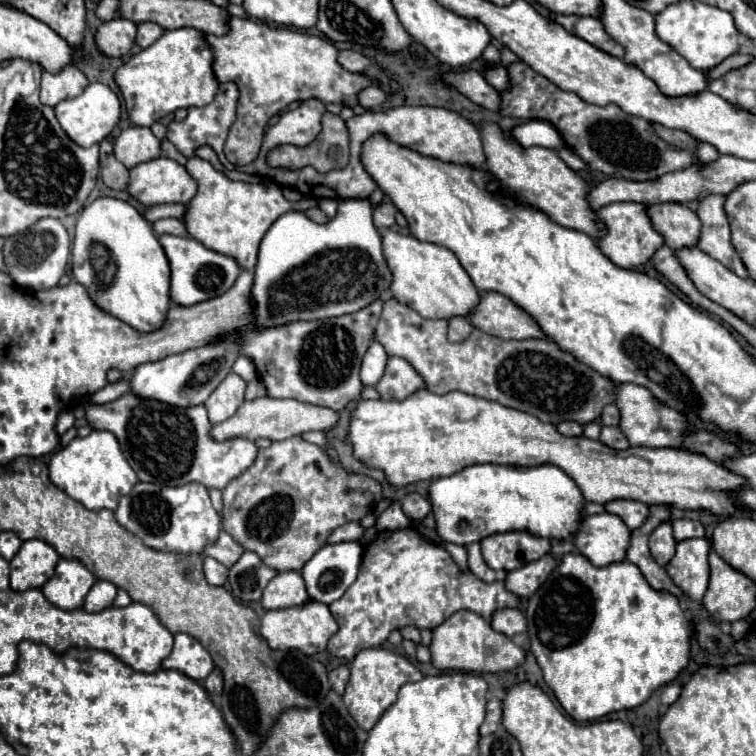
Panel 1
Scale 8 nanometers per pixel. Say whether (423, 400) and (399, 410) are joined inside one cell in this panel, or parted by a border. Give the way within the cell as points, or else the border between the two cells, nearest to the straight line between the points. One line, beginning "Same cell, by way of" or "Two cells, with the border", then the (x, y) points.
Same cell, by way of (411, 405)

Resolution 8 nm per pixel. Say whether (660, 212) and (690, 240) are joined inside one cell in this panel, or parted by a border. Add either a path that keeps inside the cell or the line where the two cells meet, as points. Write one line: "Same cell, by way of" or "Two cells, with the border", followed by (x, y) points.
Same cell, by way of (670, 232)

